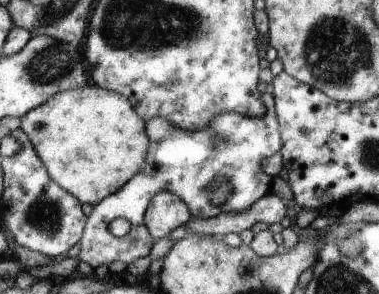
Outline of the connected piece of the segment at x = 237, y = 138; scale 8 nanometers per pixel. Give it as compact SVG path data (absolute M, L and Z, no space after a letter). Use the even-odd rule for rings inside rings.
M267 92L262 95L267 113L265 117L240 116L228 112L210 123L209 127L198 132L190 132L173 127L168 120L153 118L145 123L149 137L149 149L145 165L136 178L127 181L114 194L98 204L92 205L89 223L86 223L84 238L78 247L77 259L92 266L94 271L102 265L121 261L126 266L150 254L154 239L145 225L151 200L161 190L176 192L189 207L192 217L209 219L226 213L249 211L270 192L272 179L262 171L260 161L276 154L283 147L280 121L276 121L275 100ZM217 178L231 181L232 194L224 204L213 203L212 183ZM117 218L128 220L132 231L124 237L114 237L109 231L112 221Z

